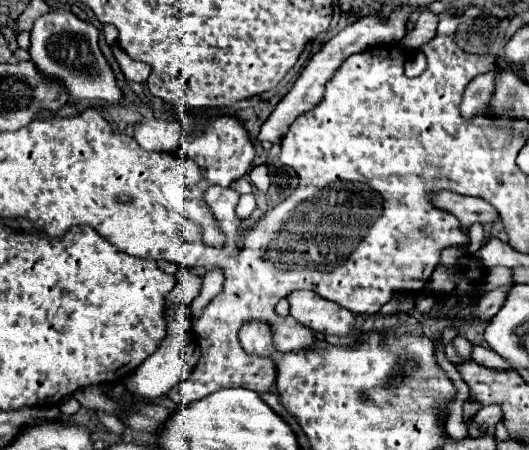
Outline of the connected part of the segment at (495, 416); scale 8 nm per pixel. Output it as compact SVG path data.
M482 407L474 417L472 417L472 425L480 427L480 425L488 425L494 427L500 421L500 407Z

